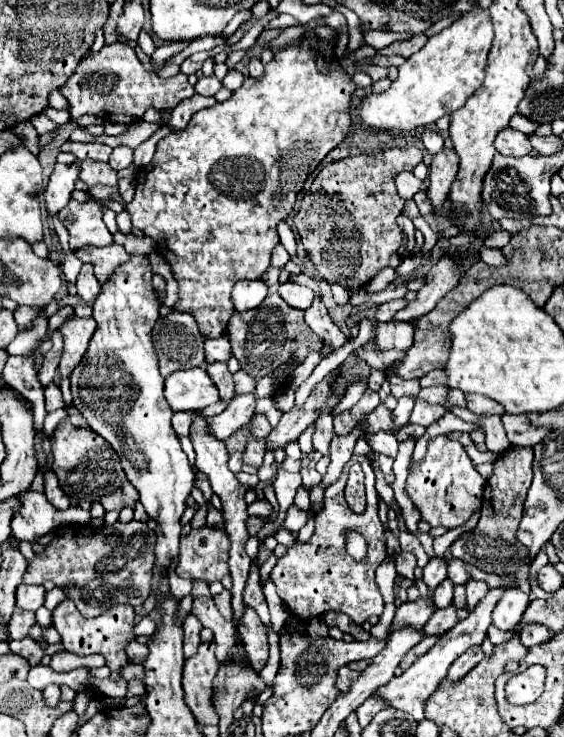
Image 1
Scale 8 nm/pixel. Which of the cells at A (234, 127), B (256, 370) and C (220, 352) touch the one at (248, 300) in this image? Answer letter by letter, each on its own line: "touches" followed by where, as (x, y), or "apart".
A: touches (234, 285)
B: touches (255, 306)
C: apart

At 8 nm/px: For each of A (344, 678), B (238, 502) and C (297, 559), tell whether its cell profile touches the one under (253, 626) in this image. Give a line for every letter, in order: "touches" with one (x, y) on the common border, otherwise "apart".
A: apart
B: touches (241, 616)
C: apart

